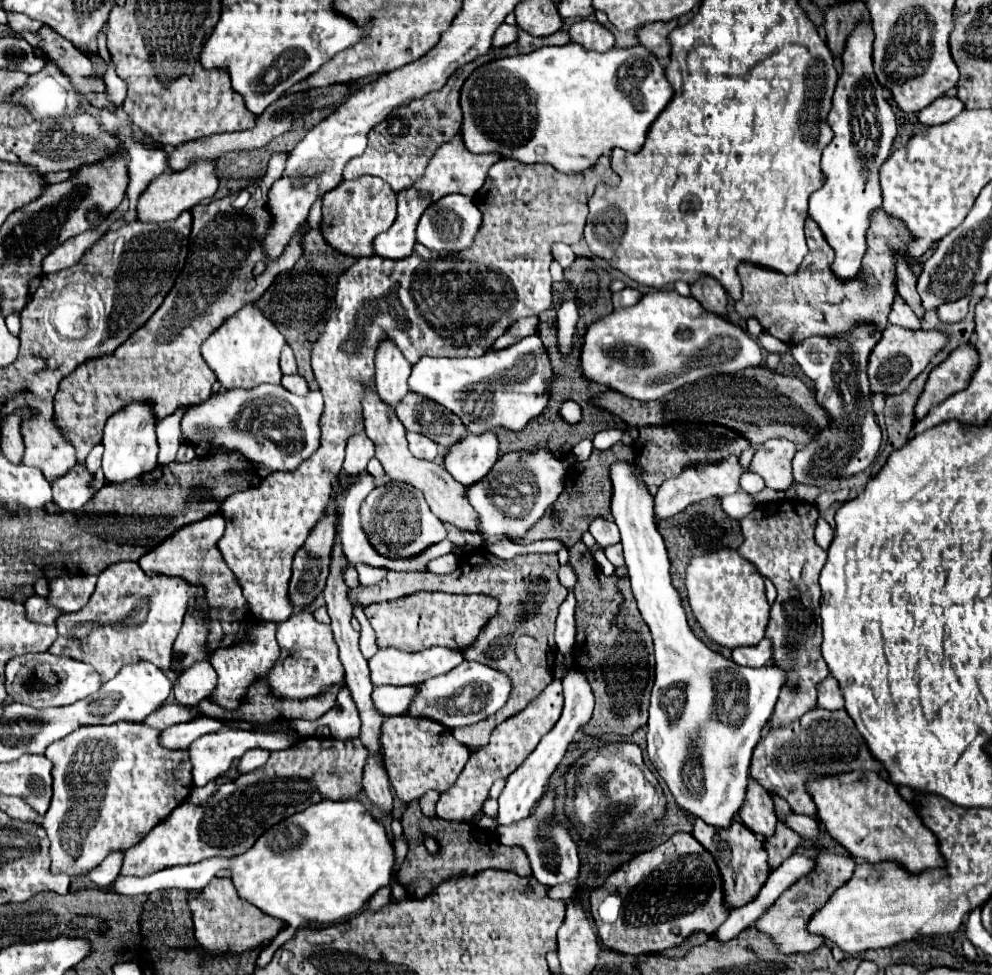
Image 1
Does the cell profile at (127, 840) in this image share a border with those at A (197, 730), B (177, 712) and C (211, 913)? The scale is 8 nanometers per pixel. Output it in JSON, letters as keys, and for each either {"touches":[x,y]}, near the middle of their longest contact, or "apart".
{"A":{"touches":[169,747]},"B":{"touches":[151,726]},"C":"apart"}

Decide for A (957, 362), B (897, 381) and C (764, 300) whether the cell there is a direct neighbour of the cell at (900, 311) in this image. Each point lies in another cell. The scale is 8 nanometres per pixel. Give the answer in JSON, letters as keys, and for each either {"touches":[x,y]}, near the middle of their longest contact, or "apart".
{"A":"apart","B":{"touches":[904,326]},"C":{"touches":[890,310]}}

